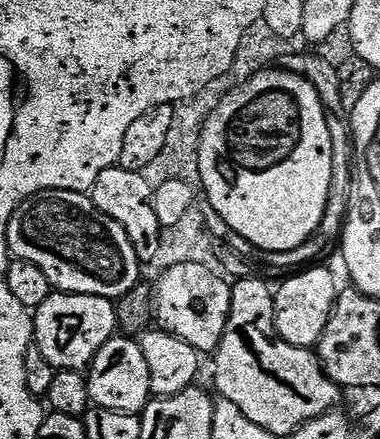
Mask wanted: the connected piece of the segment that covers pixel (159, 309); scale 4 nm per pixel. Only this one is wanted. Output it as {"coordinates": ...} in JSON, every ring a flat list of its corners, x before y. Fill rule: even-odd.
{"coordinates":[[182,263,167,268,154,287,154,319,163,330,177,335,201,353,215,352,222,341,232,300,232,288,227,278,202,265]]}

